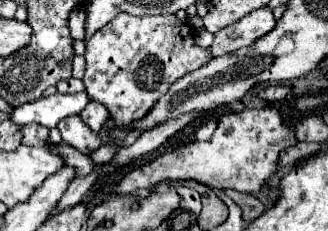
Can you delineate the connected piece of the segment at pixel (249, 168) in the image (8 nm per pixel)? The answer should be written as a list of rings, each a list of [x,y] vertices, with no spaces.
[[[244,109],[240,113],[230,113],[220,117],[218,129],[210,141],[194,141],[182,145],[170,153],[160,155],[152,163],[146,163],[140,169],[130,171],[116,187],[120,195],[130,195],[138,189],[152,189],[160,181],[172,179],[194,179],[212,189],[234,189],[240,193],[258,193],[268,179],[278,171],[280,153],[286,147],[294,147],[296,133],[294,127],[288,127],[278,109]]]

